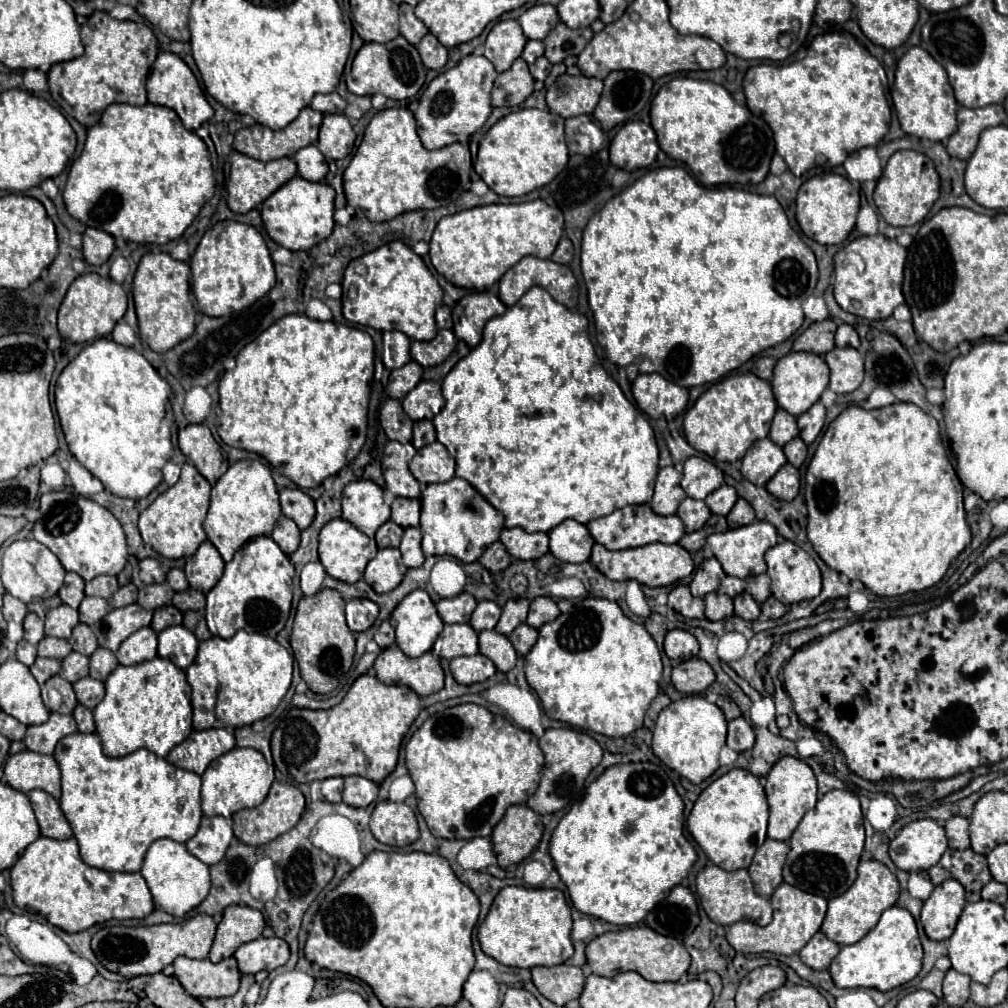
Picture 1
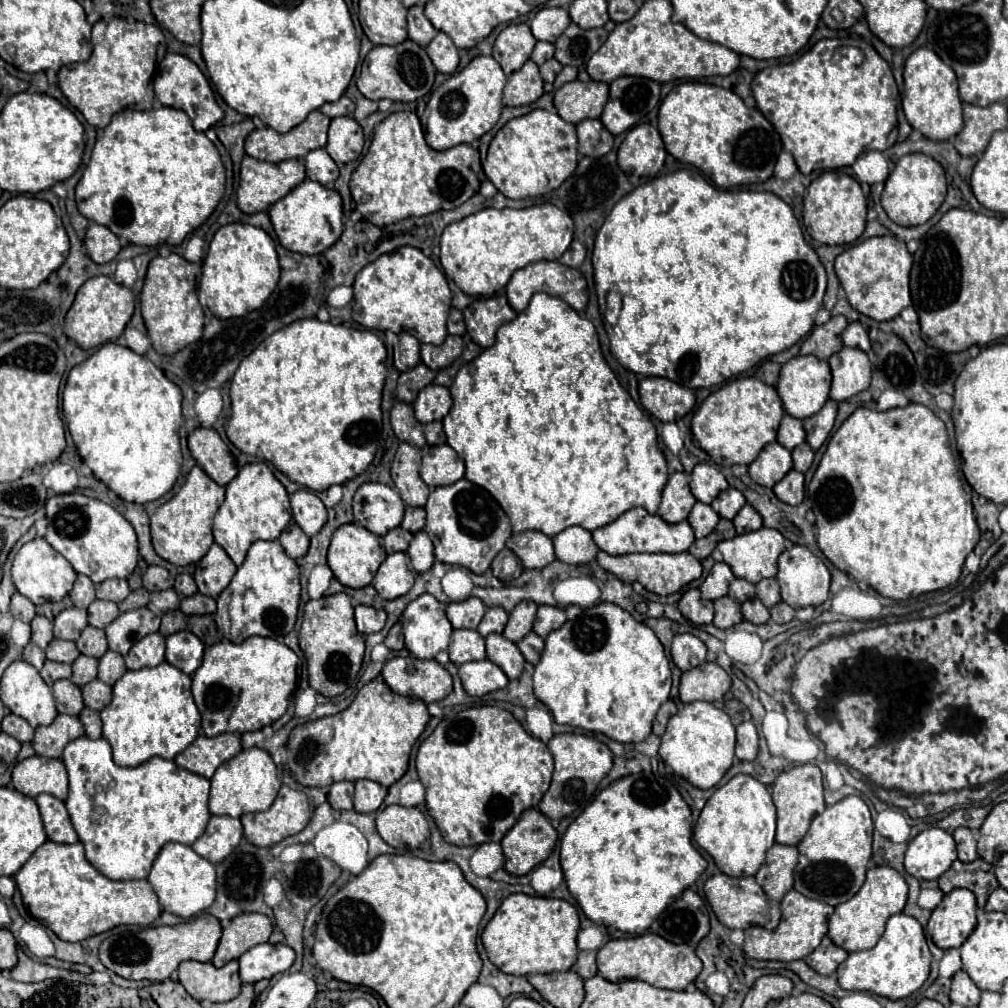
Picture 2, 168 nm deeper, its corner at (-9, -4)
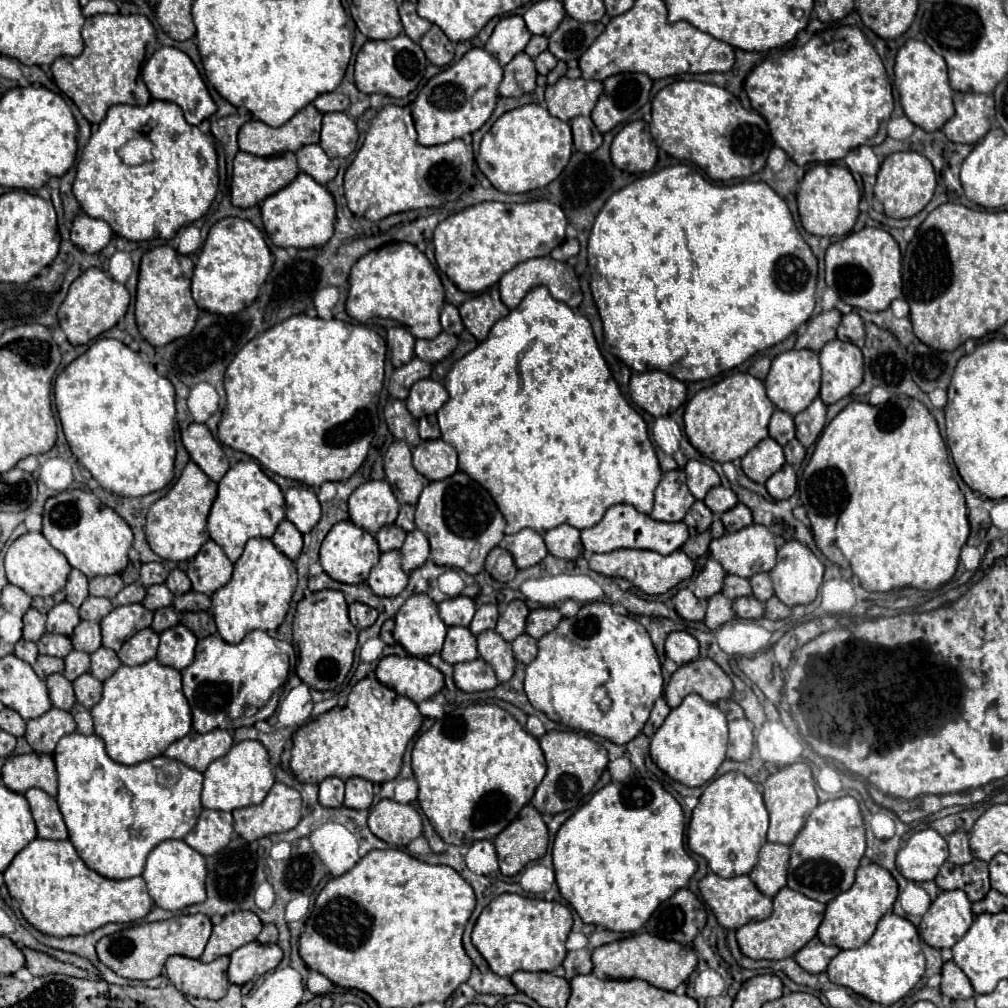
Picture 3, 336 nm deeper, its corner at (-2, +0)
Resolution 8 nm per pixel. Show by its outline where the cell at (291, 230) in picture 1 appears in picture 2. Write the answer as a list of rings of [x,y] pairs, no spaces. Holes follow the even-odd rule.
[[[305,180],[293,188],[283,200],[275,202],[269,210],[279,242],[299,254],[321,254],[333,246],[343,232],[343,208],[337,190],[329,190],[319,182]]]

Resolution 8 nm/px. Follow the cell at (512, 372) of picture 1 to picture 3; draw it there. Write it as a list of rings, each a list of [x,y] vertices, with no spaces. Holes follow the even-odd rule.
[[[538,286],[538,288],[530,290],[524,296],[524,300],[514,310],[510,310],[510,314],[506,318],[498,320],[492,326],[488,338],[452,366],[452,370],[444,378],[444,386],[450,394],[450,400],[438,410],[438,424],[442,430],[442,440],[456,448],[458,468],[490,492],[490,496],[494,498],[494,502],[498,504],[500,512],[504,514],[504,518],[508,522],[506,534],[516,534],[522,528],[532,528],[532,530],[542,534],[542,532],[556,528],[560,524],[570,524],[578,530],[584,530],[584,528],[598,524],[602,520],[604,512],[614,504],[632,504],[638,512],[644,512],[644,514],[652,512],[654,490],[662,478],[662,470],[658,466],[654,446],[648,438],[646,422],[622,398],[616,382],[612,380],[610,370],[608,370],[608,366],[606,366],[606,362],[604,362],[604,358],[596,346],[596,338],[594,338],[590,320],[586,316],[570,310],[564,302],[554,300],[546,286]]]

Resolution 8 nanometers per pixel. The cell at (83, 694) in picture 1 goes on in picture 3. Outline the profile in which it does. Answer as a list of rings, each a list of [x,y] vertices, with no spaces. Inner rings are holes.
[[[82,674],[72,684],[74,684],[76,700],[80,704],[84,704],[86,708],[92,708],[94,704],[100,702],[100,698],[102,698],[102,682],[96,680],[92,674]]]

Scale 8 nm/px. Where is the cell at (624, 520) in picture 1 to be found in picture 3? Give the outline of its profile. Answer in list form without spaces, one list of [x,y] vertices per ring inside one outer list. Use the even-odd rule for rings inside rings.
[[[616,504],[606,510],[604,518],[596,526],[582,530],[582,546],[584,550],[594,554],[612,552],[618,548],[642,548],[642,550],[654,550],[666,556],[682,548],[688,536],[690,536],[688,526],[684,522],[658,522],[658,520],[652,520],[648,514],[638,512],[630,504]]]

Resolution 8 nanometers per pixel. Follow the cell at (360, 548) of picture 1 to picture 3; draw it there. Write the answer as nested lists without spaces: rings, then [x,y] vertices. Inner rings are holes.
[[[338,522],[332,526],[332,530],[326,534],[322,548],[320,548],[320,564],[324,572],[344,584],[360,584],[368,578],[372,566],[378,562],[380,550],[376,544],[376,538],[368,534],[364,528],[358,528],[352,522]]]

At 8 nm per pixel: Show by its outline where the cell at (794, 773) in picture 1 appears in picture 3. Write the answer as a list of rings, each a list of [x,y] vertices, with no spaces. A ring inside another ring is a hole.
[[[804,762],[790,764],[774,772],[766,782],[764,782],[764,802],[766,810],[770,814],[770,828],[768,828],[768,842],[780,842],[780,844],[792,844],[798,832],[802,830],[806,818],[810,812],[818,806],[818,796],[816,796],[816,786],[814,778],[810,772],[810,766]]]

